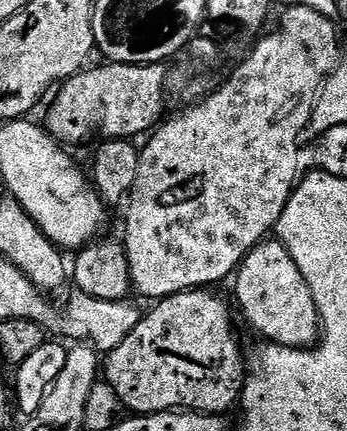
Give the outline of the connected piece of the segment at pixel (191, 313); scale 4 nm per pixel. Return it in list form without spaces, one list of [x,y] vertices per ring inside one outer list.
[[[202,287],[200,289],[189,289],[186,293],[176,293],[170,297],[158,300],[157,305],[150,313],[146,312],[135,331],[115,347],[115,351],[107,354],[103,361],[103,379],[108,385],[115,389],[115,395],[119,395],[121,402],[125,404],[126,410],[134,414],[143,413],[168,413],[170,411],[192,411],[194,413],[215,413],[218,415],[228,414],[228,409],[238,404],[241,400],[241,391],[245,387],[247,380],[247,368],[245,361],[241,358],[241,345],[237,342],[237,333],[233,330],[233,317],[229,314],[229,309],[225,306],[225,301],[221,297],[216,297],[213,291]]]

